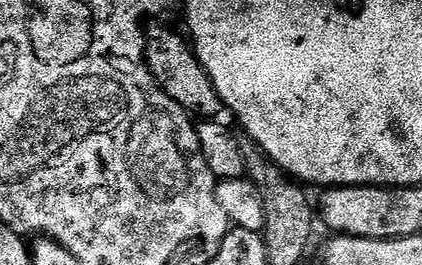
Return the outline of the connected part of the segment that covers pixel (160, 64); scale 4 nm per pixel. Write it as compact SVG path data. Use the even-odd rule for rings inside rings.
M156 25L152 30L147 30L144 38L144 61L160 90L170 95L170 99L183 107L185 113L197 113L200 119L216 119L221 116L219 113L222 113L222 102L210 75L197 59L191 44L185 38L183 41L174 30L167 29L164 25Z

